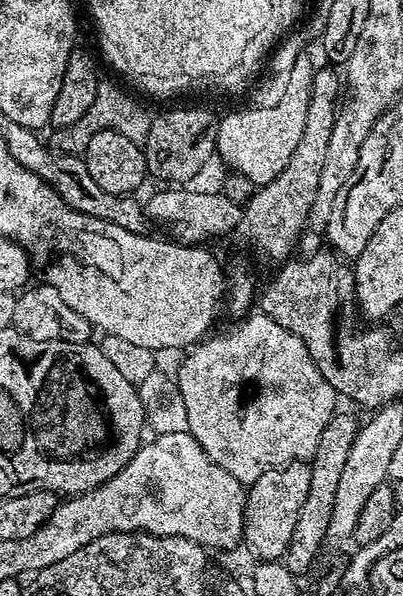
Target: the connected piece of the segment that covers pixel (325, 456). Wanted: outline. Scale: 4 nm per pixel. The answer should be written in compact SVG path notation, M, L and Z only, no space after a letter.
M341 410L333 415L331 422L327 422L323 430L317 453L309 464L311 490L307 490L307 502L303 502L299 522L295 524L295 534L292 535L292 542L283 557L287 570L291 570L293 576L304 577L304 572L316 562L321 547L326 547L327 528L331 526L331 514L335 510L335 490L339 490L339 478L343 474L343 468L347 466L347 456L351 454L351 446L355 442L358 429L359 420Z

